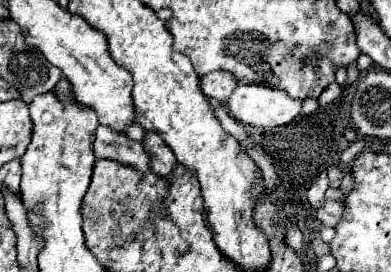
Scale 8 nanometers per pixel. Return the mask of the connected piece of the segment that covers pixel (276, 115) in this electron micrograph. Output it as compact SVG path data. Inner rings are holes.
M240 84L228 100L228 110L244 124L256 128L276 128L290 124L302 112L302 104L304 100L294 100L278 88Z

